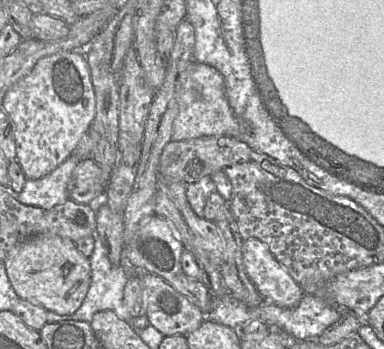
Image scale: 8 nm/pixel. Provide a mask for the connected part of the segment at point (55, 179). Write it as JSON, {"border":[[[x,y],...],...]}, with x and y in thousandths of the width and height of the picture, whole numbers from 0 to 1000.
{"border":[[[185,444],[112,510],[70,513],[57,550],[42,567],[57,585],[120,602],[169,582],[180,573],[174,530],[206,461]]]}

